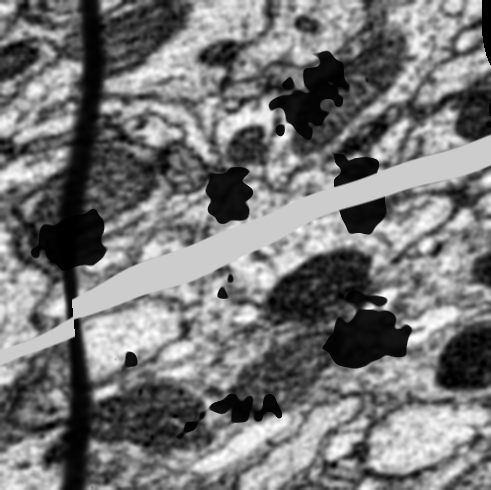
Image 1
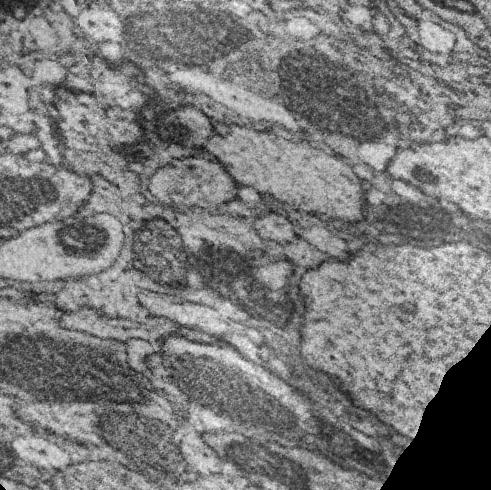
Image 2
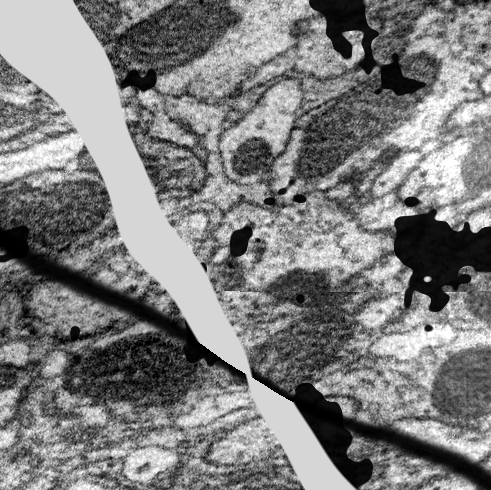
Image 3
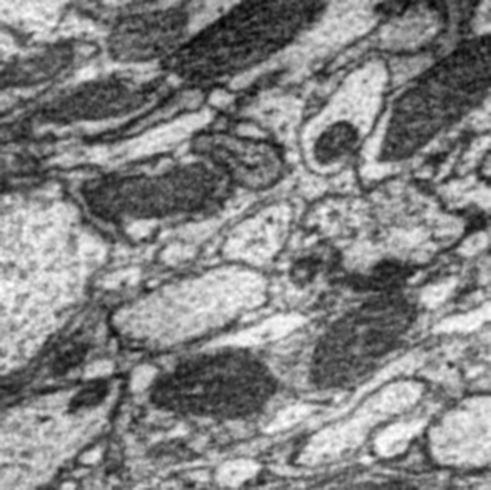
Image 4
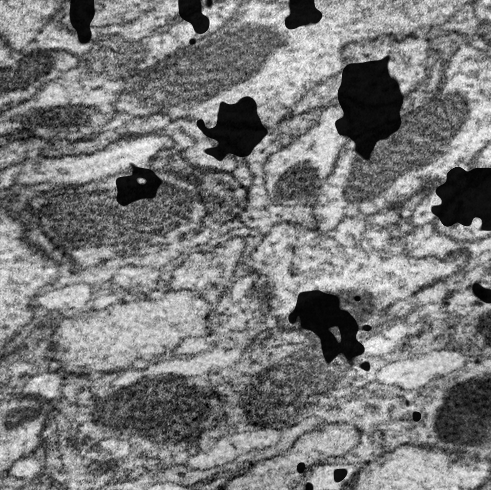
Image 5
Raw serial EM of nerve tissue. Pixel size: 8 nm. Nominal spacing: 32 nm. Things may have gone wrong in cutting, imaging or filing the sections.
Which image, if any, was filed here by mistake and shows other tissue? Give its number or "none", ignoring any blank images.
none

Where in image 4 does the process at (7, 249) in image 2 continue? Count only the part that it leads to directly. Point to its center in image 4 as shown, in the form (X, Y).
(327, 140)

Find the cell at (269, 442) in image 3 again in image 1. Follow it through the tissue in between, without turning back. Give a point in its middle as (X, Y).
(289, 459)

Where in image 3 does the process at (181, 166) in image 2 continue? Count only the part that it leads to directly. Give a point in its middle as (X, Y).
(127, 276)

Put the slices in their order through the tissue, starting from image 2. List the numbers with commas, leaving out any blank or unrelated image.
2, 4, 3, 5, 1

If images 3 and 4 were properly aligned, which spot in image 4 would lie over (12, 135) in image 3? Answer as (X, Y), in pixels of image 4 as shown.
(124, 119)

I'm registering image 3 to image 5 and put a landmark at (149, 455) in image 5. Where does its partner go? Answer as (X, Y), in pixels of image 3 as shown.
(129, 419)

